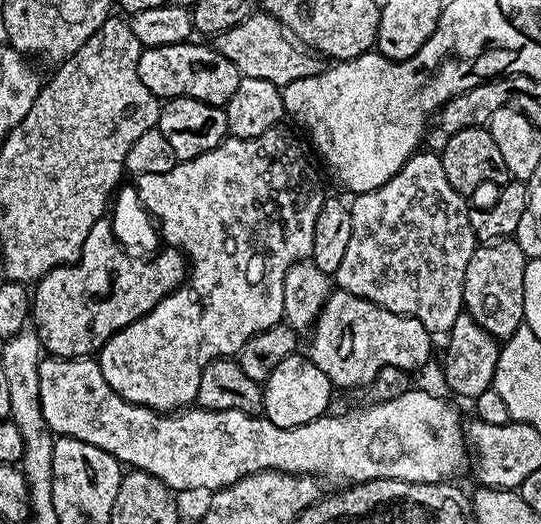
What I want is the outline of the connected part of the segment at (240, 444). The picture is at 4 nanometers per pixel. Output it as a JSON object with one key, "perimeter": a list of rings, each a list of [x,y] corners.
{"perimeter":[[[43,358],[39,361],[39,401],[41,402],[41,414],[56,437],[68,436],[69,438],[77,438],[81,442],[89,442],[89,446],[97,446],[101,450],[105,450],[114,460],[118,460],[120,465],[126,466],[131,470],[153,474],[155,478],[161,482],[165,482],[165,486],[176,494],[187,492],[190,488],[207,488],[206,490],[224,488],[233,482],[237,482],[241,478],[250,476],[253,472],[288,472],[294,476],[313,476],[322,478],[324,481],[326,481],[325,479],[347,480],[343,482],[404,480],[410,484],[441,484],[450,481],[452,478],[455,478],[451,476],[457,475],[458,472],[462,470],[463,463],[465,463],[466,460],[468,463],[469,460],[469,449],[465,439],[464,417],[459,417],[458,410],[455,409],[449,401],[442,400],[441,397],[434,396],[431,392],[422,392],[421,389],[414,388],[415,387],[412,387],[410,390],[402,392],[397,398],[371,402],[368,408],[359,408],[356,412],[345,413],[344,416],[328,414],[319,416],[313,422],[309,422],[305,426],[282,428],[281,426],[273,426],[273,422],[269,422],[262,415],[242,412],[241,410],[221,410],[220,412],[214,412],[208,408],[191,406],[186,410],[176,411],[174,414],[157,412],[154,408],[146,408],[140,404],[131,404],[128,400],[123,400],[121,394],[117,394],[111,389],[109,382],[105,382],[105,378],[101,374],[101,366],[99,365],[98,359]]]}

